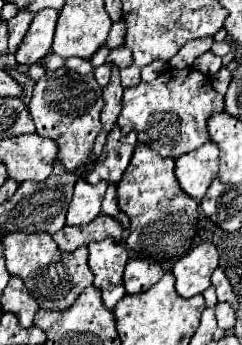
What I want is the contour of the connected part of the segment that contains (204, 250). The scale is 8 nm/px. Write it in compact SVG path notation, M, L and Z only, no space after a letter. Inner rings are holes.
M212 242L198 244L192 252L182 256L172 274L176 276L176 292L182 298L202 294L210 286L210 276L218 268L218 250Z

